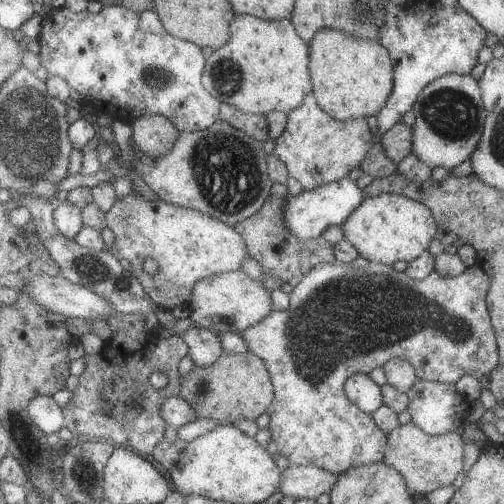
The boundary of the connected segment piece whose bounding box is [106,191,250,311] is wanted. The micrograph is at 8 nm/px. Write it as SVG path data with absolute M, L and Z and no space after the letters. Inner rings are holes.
M137 191L130 192L125 198L120 198L116 205L106 213L106 221L116 234L116 241L112 251L119 259L126 259L133 266L132 273L144 284L145 290L151 295L157 306L163 310L173 310L177 306L187 306L193 301L194 286L204 278L236 271L242 268L249 256L249 247L239 231L222 220L210 214L174 205L161 198L147 200ZM152 258L158 263L154 275L147 273L143 268L145 260Z

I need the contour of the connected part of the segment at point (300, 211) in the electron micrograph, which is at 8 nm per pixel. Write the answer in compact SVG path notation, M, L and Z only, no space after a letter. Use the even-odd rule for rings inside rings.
M344 178L329 184L317 187L315 190L303 188L296 196L288 196L285 208L286 226L299 238L309 240L319 238L324 230L333 225L342 226L350 217L350 214L363 204L362 189L357 186L357 182Z

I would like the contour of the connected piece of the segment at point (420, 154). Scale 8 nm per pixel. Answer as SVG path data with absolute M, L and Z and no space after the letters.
M449 73L430 82L415 101L413 114L415 114L416 120L412 126L412 153L431 168L441 166L448 170L465 160L470 160L482 141L488 117L480 81L475 80L473 76L459 73Z

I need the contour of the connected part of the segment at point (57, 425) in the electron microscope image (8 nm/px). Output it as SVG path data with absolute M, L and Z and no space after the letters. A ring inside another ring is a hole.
M39 395L35 397L28 408L32 421L45 434L59 432L66 426L66 416L63 407L59 406L52 397Z

